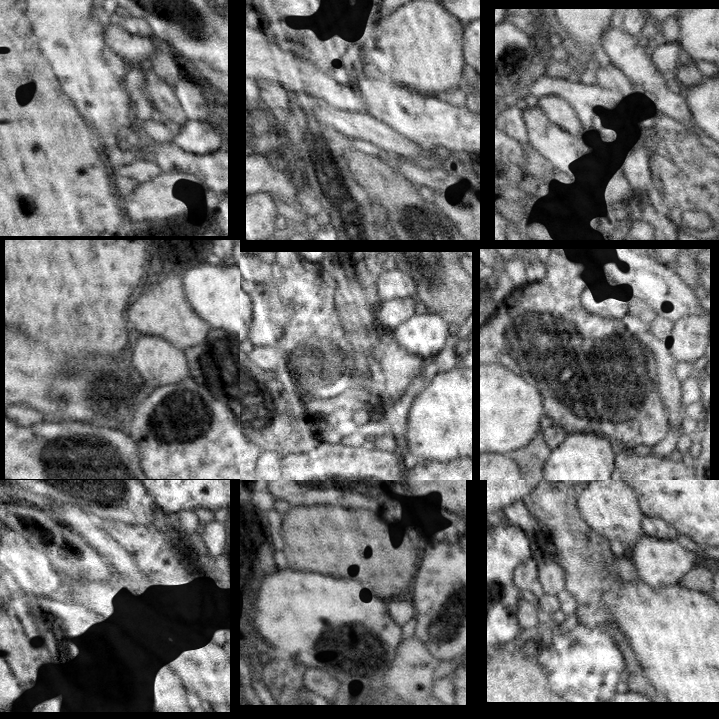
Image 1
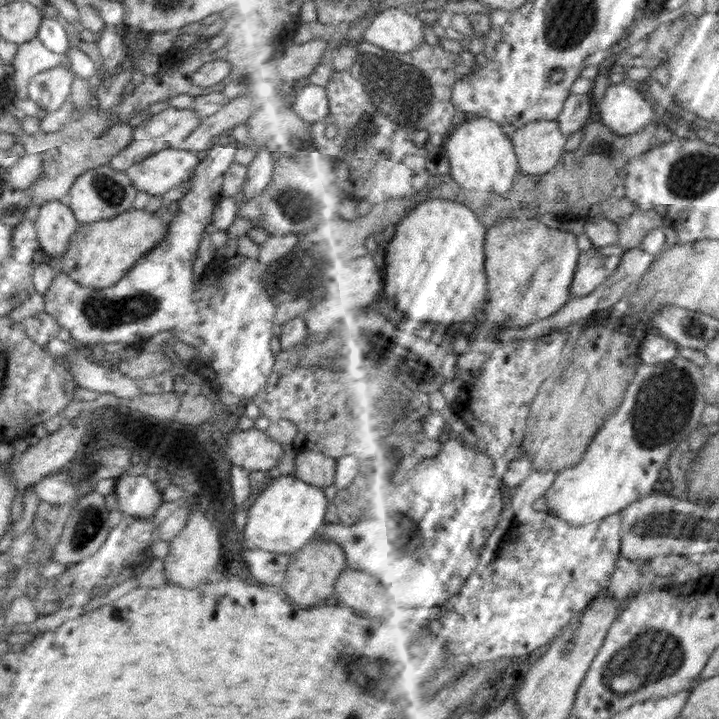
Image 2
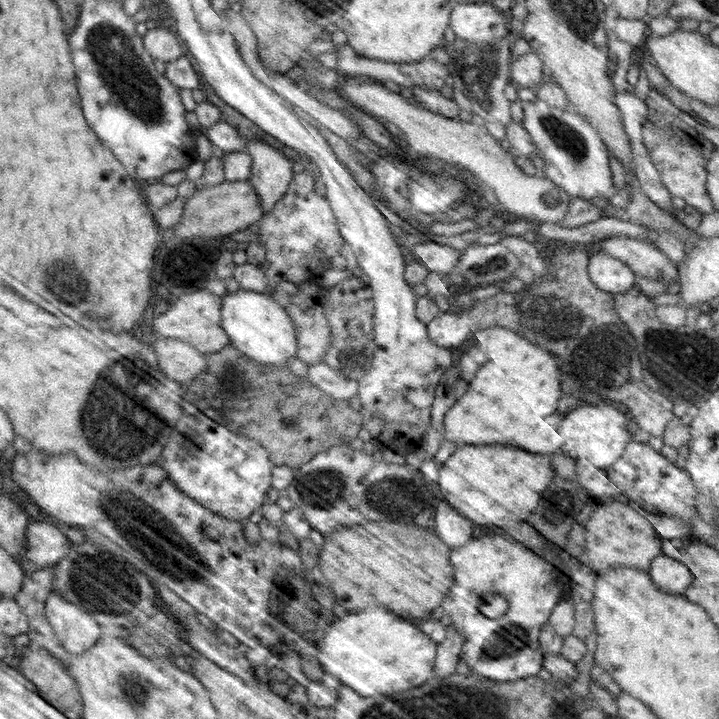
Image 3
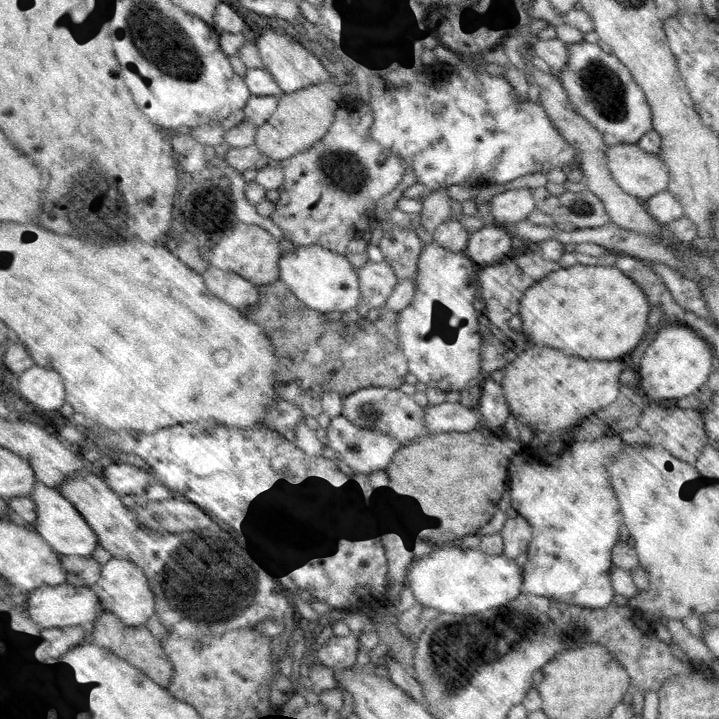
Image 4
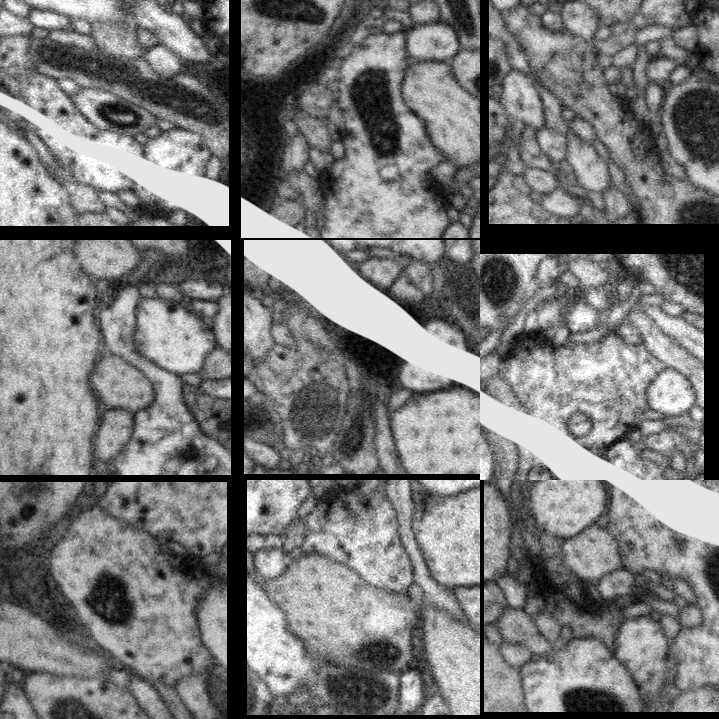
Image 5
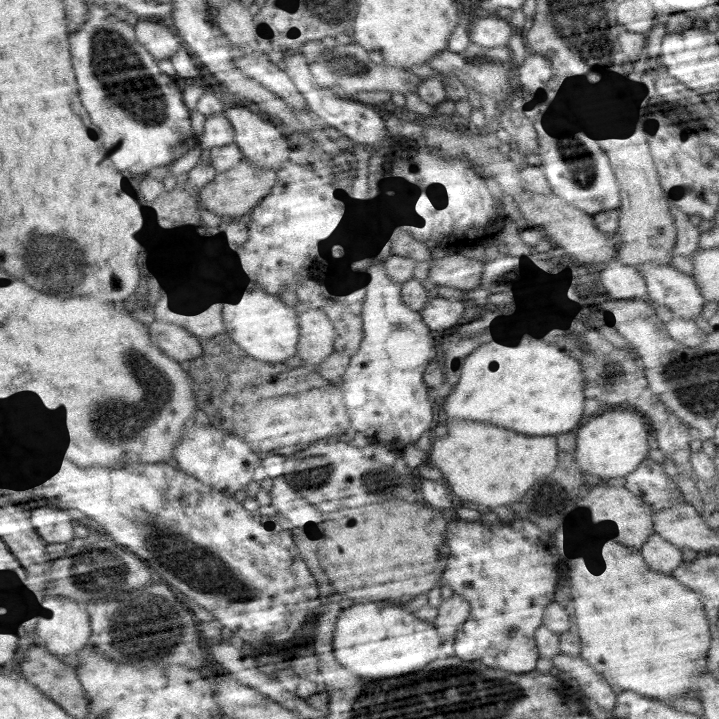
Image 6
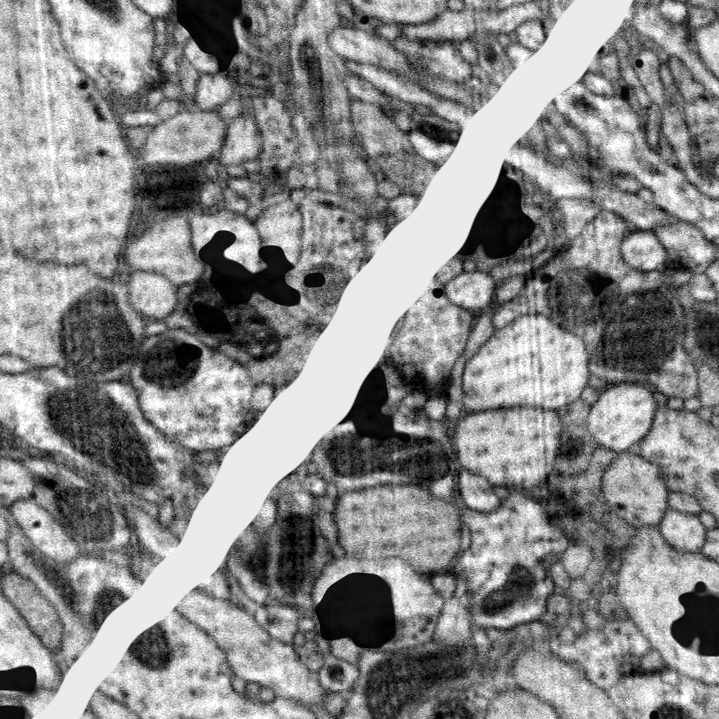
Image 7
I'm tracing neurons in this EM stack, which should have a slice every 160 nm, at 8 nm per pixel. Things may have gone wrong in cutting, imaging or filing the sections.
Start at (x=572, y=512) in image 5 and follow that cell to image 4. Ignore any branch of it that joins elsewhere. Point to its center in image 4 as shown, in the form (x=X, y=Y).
(x=676, y=365)

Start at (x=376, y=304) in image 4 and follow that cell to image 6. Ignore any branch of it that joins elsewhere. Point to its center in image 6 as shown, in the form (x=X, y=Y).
(x=316, y=343)

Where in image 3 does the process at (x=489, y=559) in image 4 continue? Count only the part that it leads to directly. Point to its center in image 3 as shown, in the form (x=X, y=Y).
(x=375, y=654)

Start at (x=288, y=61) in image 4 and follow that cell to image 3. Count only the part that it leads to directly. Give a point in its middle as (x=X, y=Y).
(x=270, y=174)

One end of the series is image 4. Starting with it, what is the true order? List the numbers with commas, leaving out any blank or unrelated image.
4, 6, 3, 7, 1, 2, 5

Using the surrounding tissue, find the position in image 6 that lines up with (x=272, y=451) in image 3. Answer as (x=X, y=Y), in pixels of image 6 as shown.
(x=261, y=438)

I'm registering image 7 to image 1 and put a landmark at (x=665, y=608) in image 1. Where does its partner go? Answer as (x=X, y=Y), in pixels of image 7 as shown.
(x=685, y=586)

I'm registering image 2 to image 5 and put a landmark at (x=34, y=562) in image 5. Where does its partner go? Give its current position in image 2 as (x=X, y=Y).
(x=466, y=683)

